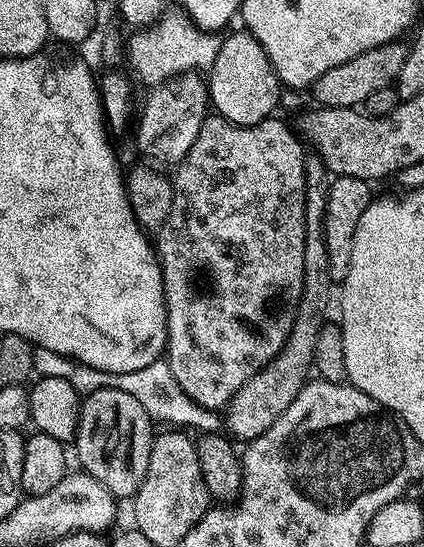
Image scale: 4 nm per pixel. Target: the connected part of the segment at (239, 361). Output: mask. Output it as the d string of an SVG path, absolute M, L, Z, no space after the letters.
M209 114L202 122L202 130L198 130L198 138L194 138L194 146L190 146L190 150L186 154L186 158L182 158L180 164L175 165L174 172L176 176L171 177L172 182L172 205L170 206L170 218L166 218L166 222L160 228L158 233L158 255L160 257L160 269L162 270L162 278L164 279L164 305L166 306L166 318L168 319L168 347L166 349L166 359L170 366L170 374L174 374L174 382L178 382L178 386L182 386L182 390L186 390L186 394L190 394L190 398L194 398L194 402L198 402L198 406L206 406L213 410L224 410L245 386L248 379L254 378L259 371L267 367L273 359L284 348L284 344L288 341L290 330L296 321L296 311L300 305L302 298L302 286L304 285L304 267L302 266L302 254L304 253L304 207L306 206L306 182L304 181L304 162L306 159L305 145L302 143L301 137L295 131L292 132L277 118L269 118L258 122L254 126L238 126L234 122L230 122L226 118Z

